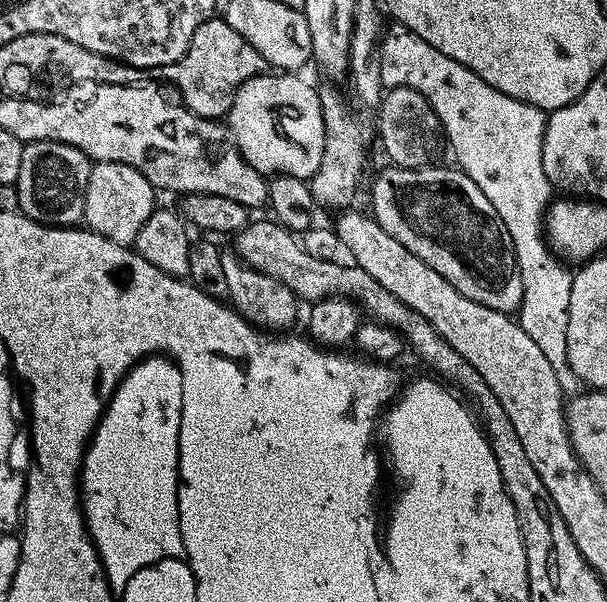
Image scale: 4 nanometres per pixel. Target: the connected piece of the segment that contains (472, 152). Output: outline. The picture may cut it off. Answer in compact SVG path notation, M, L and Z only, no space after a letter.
M397 24L392 28L396 29L383 34L378 50L385 90L413 88L426 97L443 125L442 133L447 144L449 141L456 152L455 164L474 179L482 195L494 203L494 211L498 211L516 248L522 275L524 298L518 314L520 326L534 343L538 343L538 347L542 347L542 355L550 359L550 367L554 367L565 394L575 394L582 382L568 362L574 273L558 260L546 240L546 214L554 201L554 182L546 175L541 156L548 117L544 110L513 101L502 91L490 87L490 83L462 67L462 63L454 63L454 59L442 55L442 51L434 51L430 43L418 39L418 35L404 25Z

